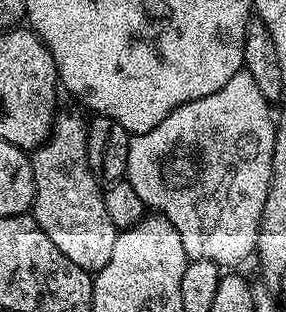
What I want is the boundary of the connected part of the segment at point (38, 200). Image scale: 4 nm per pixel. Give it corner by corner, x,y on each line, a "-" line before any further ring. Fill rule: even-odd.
60,109
51,126
51,135
30,155
35,185
33,217
45,236
49,236
77,268
97,272
105,268
109,256
113,256
117,227
109,220
109,212
105,212
101,184
93,176
93,168
89,168
88,119
75,110

